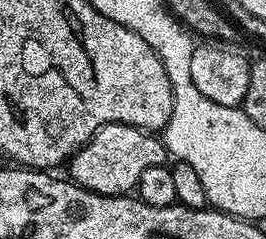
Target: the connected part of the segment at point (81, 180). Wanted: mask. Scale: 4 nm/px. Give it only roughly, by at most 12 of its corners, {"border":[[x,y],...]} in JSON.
{"border":[[105,125],[70,159],[79,185],[130,193],[168,161],[135,126]]}

